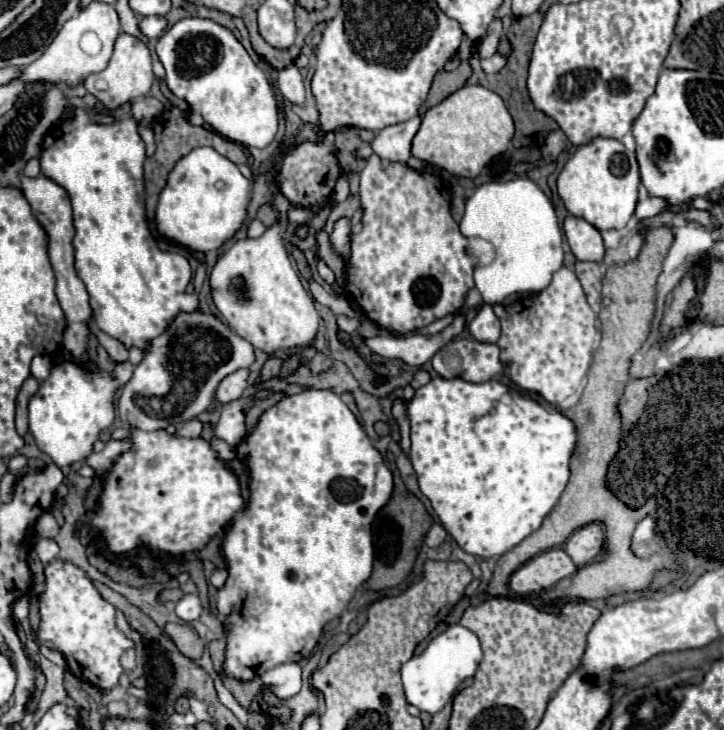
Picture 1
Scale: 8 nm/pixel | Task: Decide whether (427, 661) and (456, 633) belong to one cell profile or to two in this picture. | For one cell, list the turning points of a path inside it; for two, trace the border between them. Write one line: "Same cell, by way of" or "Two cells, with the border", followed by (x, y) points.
Same cell, by way of (451, 655), (463, 634)

